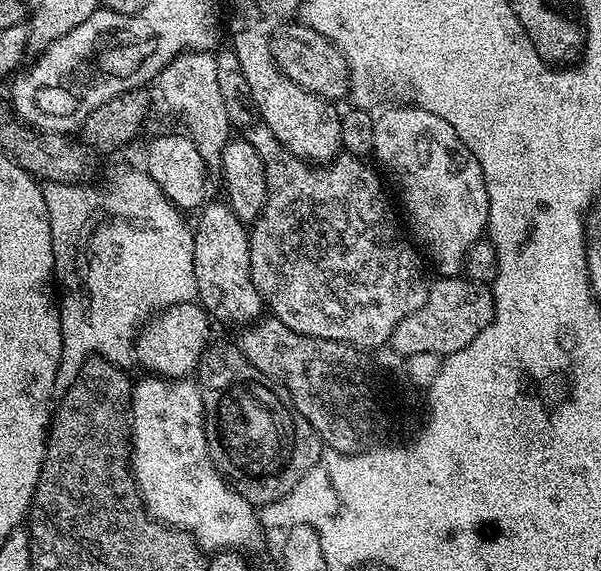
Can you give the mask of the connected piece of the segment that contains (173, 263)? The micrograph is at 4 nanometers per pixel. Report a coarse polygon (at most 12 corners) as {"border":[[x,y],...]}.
{"border":[[150,178],[42,185],[65,391],[129,366],[197,294],[194,230]]}

